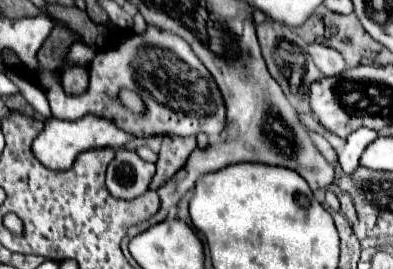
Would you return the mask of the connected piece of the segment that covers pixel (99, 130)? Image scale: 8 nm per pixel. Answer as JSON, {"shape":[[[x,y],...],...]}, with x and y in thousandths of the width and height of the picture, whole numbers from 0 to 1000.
{"shape":[[[214,431],[204,446],[188,446],[188,454],[173,454],[173,446],[148,446],[148,439],[127,439],[117,446],[117,476],[107,483],[107,498],[87,520],[87,580],[127,632],[173,632],[183,617],[183,602],[193,595],[193,580],[214,558],[229,558],[229,550],[310,550],[321,543],[331,520],[341,520],[336,498],[305,483],[290,454],[270,446],[270,439],[254,439],[254,431]]]}

